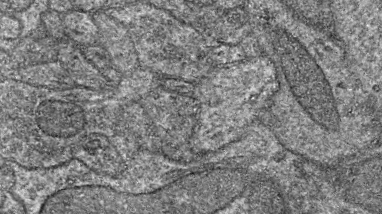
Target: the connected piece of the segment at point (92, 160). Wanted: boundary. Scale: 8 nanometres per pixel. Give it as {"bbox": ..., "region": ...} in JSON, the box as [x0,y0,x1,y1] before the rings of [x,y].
{"bbox":[73,135,125,177],"region":[[[89,135],[80,141],[73,149],[73,158],[98,173],[113,177],[125,170],[122,158],[103,135]]]}

